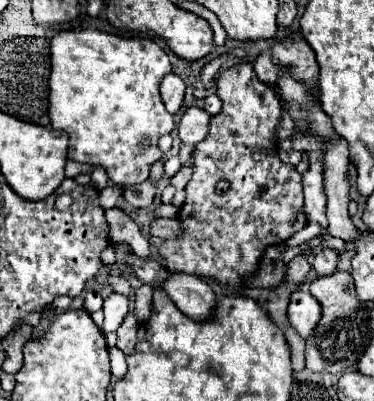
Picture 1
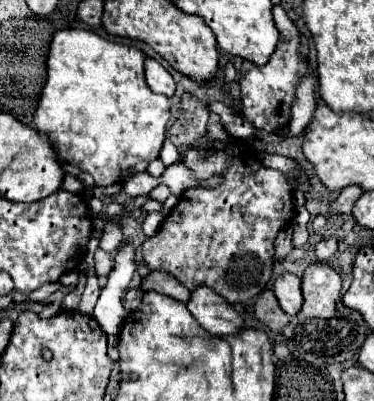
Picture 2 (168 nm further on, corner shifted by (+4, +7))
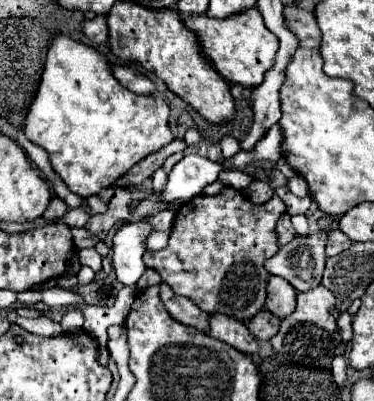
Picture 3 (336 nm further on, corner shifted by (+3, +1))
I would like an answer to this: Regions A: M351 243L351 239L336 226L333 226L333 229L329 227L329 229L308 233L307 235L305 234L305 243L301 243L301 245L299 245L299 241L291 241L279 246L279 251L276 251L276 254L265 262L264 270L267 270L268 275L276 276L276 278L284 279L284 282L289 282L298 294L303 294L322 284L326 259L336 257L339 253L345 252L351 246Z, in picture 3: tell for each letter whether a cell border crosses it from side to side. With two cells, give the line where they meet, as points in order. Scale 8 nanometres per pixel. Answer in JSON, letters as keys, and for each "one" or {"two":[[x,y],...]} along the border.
{"A":{"two":[[328,229],[324,245],[325,254],[328,257]]}}

